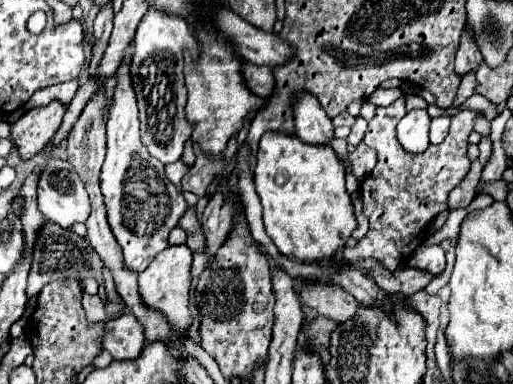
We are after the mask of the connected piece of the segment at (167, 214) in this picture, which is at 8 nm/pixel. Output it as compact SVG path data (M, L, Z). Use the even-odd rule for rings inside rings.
M125 56L123 64L119 64L119 72L115 72L117 86L109 106L111 120L107 120L107 158L101 170L101 192L105 196L111 230L123 248L125 266L129 270L143 272L151 260L169 246L167 236L187 210L187 202L183 194L169 182L165 164L155 160L141 142L139 108L129 68L131 56Z

